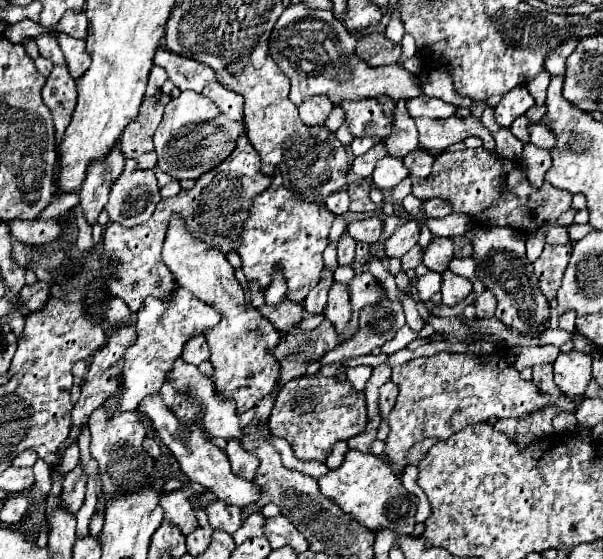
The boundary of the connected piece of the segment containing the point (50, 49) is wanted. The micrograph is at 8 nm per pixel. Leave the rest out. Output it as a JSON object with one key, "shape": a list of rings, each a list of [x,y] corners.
{"shape":[[[40,34],[40,36],[36,38],[36,44],[38,44],[38,48],[40,48],[40,56],[50,58],[54,64],[66,64],[64,54],[62,54],[56,38],[52,38],[52,34]]]}

